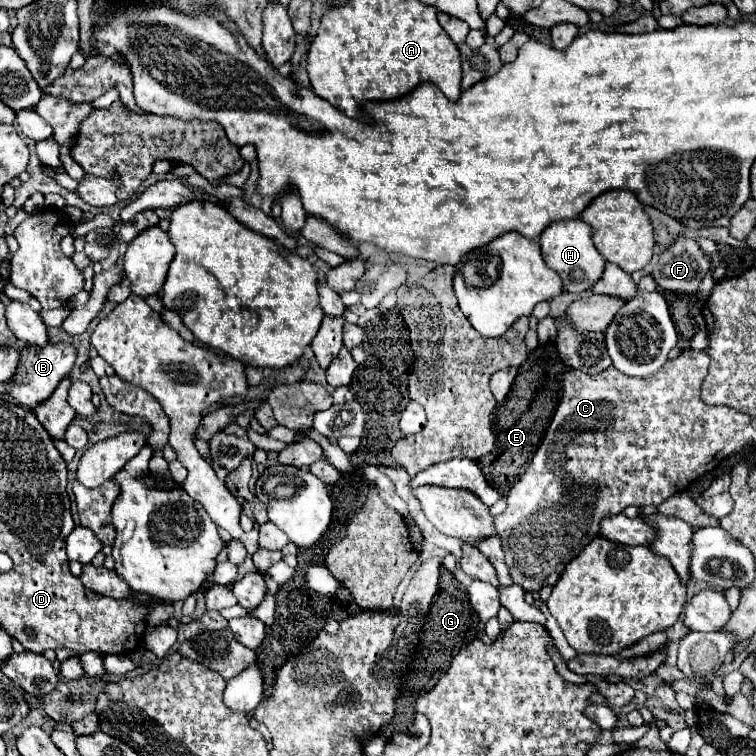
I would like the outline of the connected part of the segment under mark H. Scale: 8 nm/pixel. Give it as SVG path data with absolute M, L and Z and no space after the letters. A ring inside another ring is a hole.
M581 218L549 224L549 228L545 228L545 232L541 234L539 242L541 242L545 262L549 262L549 268L553 268L561 276L563 290L579 294L583 290L593 288L599 282L605 268L605 260L593 246L591 228Z

